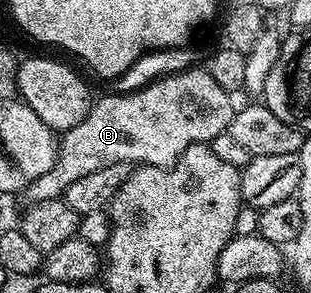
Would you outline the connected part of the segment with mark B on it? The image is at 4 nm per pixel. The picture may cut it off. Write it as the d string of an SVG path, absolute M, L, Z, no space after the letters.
M181 71L178 75L169 75L142 91L133 91L130 95L105 95L90 106L87 117L75 125L75 129L64 132L59 139L59 150L55 165L43 173L23 195L29 203L38 203L48 199L60 199L65 194L67 185L79 181L79 177L87 177L87 173L95 173L95 169L107 169L107 165L127 163L130 165L148 165L151 167L168 167L193 143L212 144L223 129L231 121L235 104L234 96L228 91L219 89L219 84L208 71Z

